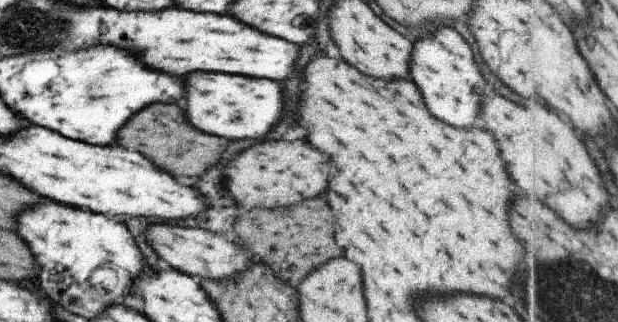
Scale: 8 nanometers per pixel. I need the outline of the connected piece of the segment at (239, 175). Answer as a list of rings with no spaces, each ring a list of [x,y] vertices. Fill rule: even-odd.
[[[265,141],[245,149],[223,167],[223,183],[239,209],[285,208],[321,195],[329,185],[335,163],[329,155],[313,149],[307,141]],[[237,163],[237,165],[235,165]],[[237,167],[237,169],[235,169]]]

